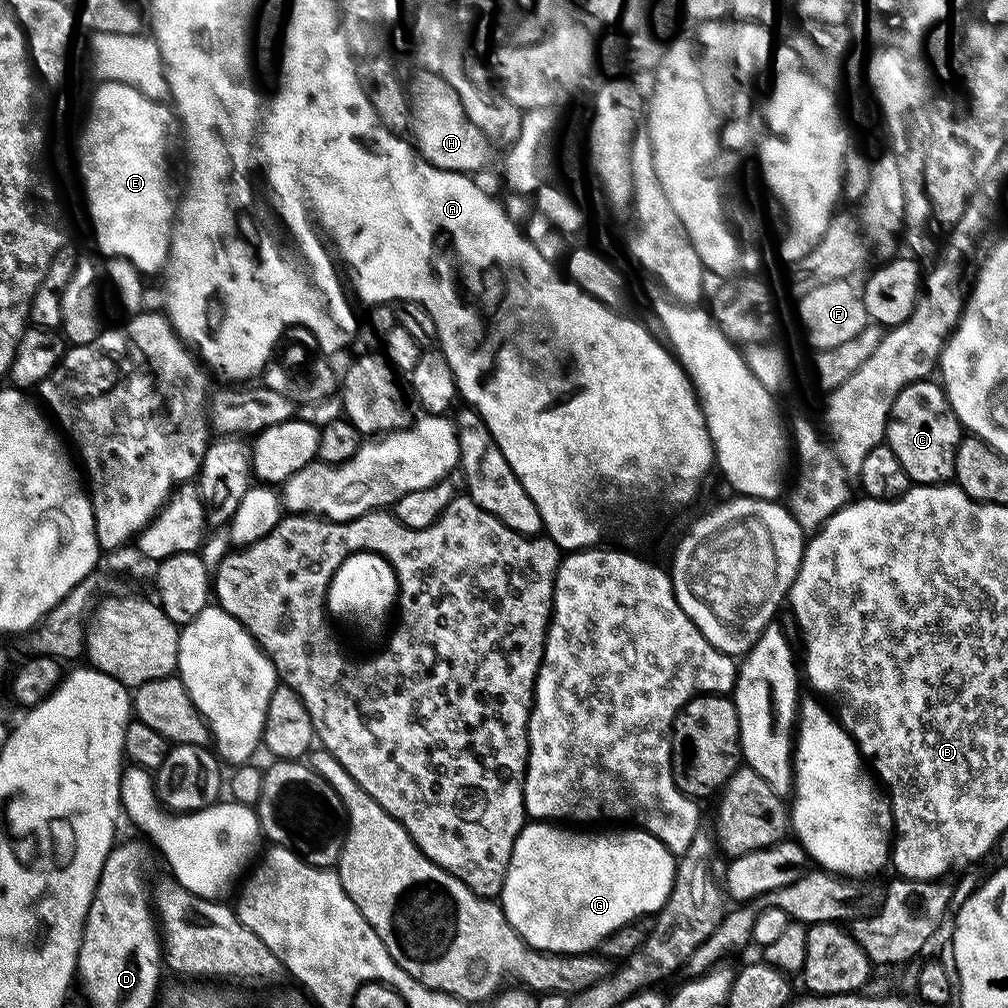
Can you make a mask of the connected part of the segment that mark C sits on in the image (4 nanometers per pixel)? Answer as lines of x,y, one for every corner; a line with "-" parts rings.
925,378
903,388
894,398
884,431
884,440
894,450
894,458
902,462
902,470
916,486
943,484
953,479
954,458
962,439
962,425
952,412
947,394
939,383
932,382

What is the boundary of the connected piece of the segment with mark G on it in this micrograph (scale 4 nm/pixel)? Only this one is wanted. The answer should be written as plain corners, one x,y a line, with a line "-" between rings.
528,822
518,834
514,842
512,857
508,863
508,872
504,876
504,888
500,891
498,900
504,909
504,916
514,926
514,930
522,937
531,948
537,948
539,952
558,952
561,954
588,954
593,951
614,930
618,930
623,924
631,924
639,921
640,916
651,917
659,912
660,907
668,900
672,889
672,883
676,877
677,857
669,852
668,848
658,839
654,838
644,829
628,826
625,832
596,832
591,836
588,830
573,830
568,826
557,826
552,822

